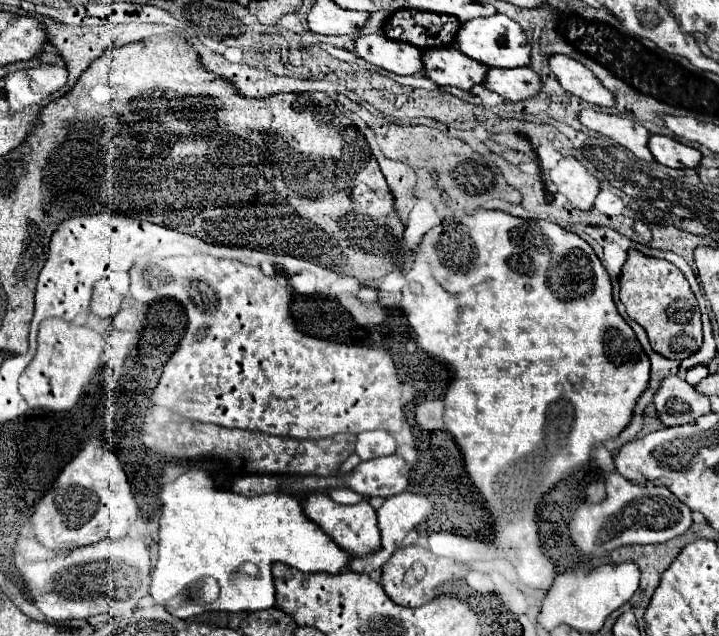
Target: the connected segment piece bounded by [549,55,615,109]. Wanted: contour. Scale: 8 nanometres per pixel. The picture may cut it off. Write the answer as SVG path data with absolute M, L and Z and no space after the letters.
M553 55L549 59L551 71L557 75L561 87L591 105L601 107L615 107L613 93L601 85L601 81L589 71L583 63L577 63L573 57L567 55Z

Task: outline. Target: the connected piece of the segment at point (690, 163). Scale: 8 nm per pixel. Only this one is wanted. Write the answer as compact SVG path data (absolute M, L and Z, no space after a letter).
M651 135L649 149L651 149L655 161L659 161L665 167L673 167L673 169L691 167L691 169L695 169L701 163L701 151L697 151L689 145L683 145L671 137Z

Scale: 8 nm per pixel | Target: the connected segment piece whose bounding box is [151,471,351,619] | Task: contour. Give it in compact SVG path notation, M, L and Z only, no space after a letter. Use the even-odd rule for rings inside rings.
M187 471L163 487L161 503L159 561L151 579L151 595L179 619L207 611L187 595L187 587L205 577L217 579L221 587L217 601L209 605L213 611L261 611L275 603L271 563L281 561L304 569L305 573L339 573L351 559L305 517L301 497L293 499L285 493L259 497L227 493L217 489L205 471ZM243 563L257 565L259 575L247 575Z

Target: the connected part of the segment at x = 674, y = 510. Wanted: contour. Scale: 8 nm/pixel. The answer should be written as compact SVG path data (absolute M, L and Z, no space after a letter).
M605 447L595 449L595 461L607 473L605 487L607 497L597 503L583 503L577 507L573 521L569 523L569 533L575 545L589 559L593 555L611 553L623 545L649 545L649 543L665 543L691 527L691 511L685 507L667 487L655 485L635 485L627 481L623 475L615 471L613 455Z

